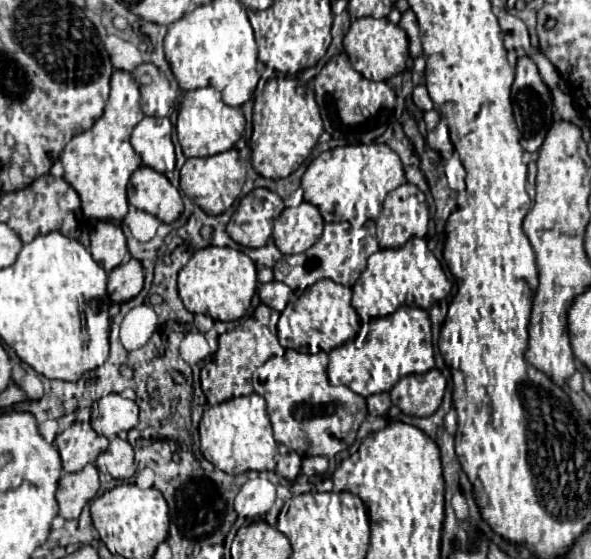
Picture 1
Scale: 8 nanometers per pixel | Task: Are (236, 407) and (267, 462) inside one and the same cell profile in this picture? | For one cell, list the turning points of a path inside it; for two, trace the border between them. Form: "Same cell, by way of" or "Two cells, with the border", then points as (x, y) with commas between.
Same cell, by way of (259, 446), (268, 459)

